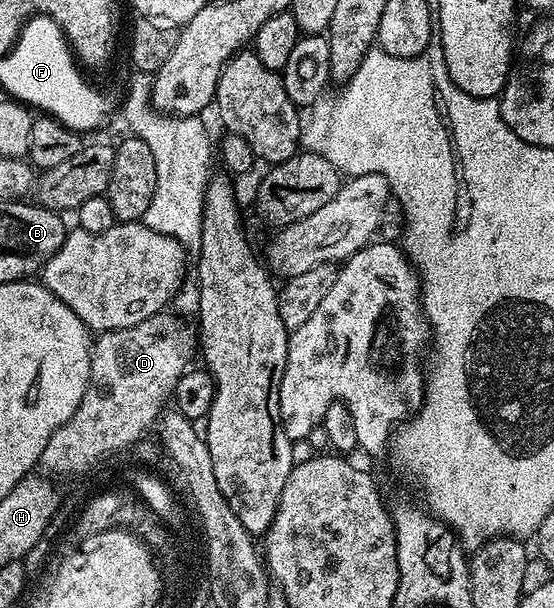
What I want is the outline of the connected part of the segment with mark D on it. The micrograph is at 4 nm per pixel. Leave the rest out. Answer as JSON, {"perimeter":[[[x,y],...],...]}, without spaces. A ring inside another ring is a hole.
{"perimeter":[[[161,311],[134,327],[101,332],[93,340],[90,381],[82,395],[82,403],[78,403],[78,411],[50,435],[42,451],[39,468],[45,469],[45,474],[72,477],[75,473],[84,473],[103,457],[127,445],[135,446],[141,440],[139,437],[157,424],[162,413],[160,408],[169,404],[175,385],[190,369],[192,353],[194,357],[198,349],[193,326],[191,329],[188,325],[180,325],[181,318],[173,316]]]}

